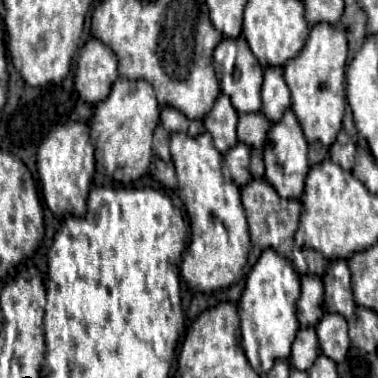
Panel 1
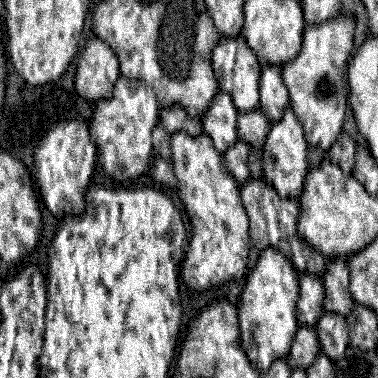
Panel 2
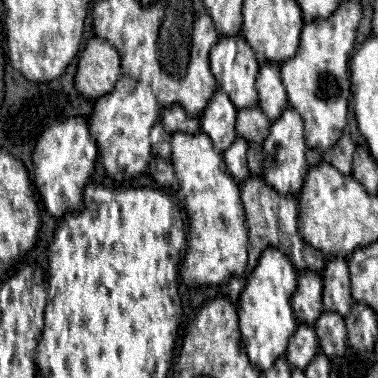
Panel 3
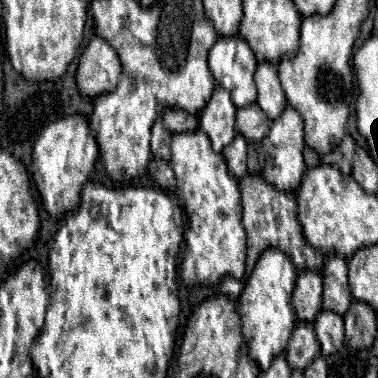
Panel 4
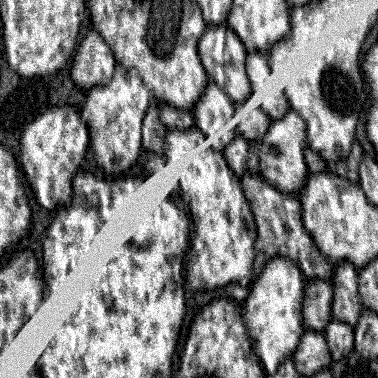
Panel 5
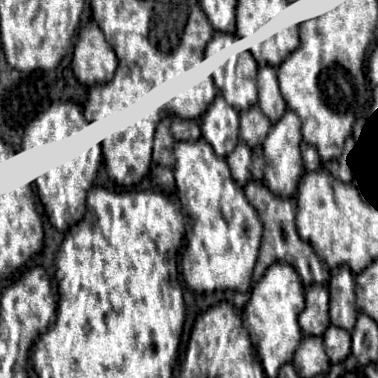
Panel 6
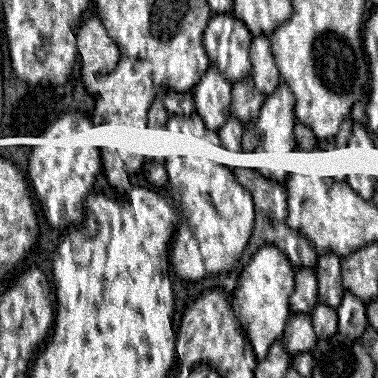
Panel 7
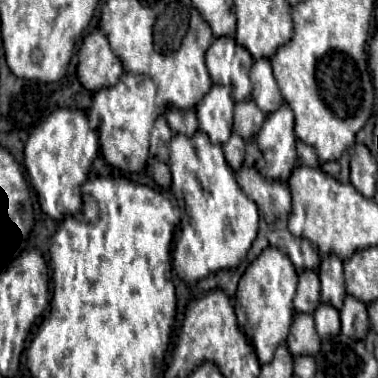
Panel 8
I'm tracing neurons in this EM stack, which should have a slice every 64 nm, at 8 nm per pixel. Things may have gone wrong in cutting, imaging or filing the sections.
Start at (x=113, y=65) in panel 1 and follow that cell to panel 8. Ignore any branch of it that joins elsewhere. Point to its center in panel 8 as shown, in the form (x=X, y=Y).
(x=99, y=67)

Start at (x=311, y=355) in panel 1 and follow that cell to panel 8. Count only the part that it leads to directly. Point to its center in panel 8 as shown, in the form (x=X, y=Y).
(x=303, y=339)

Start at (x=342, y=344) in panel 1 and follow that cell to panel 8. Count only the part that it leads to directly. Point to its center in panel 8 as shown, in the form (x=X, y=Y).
(x=327, y=319)

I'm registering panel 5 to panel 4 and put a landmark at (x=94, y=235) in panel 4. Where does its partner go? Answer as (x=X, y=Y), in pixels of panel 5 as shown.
(x=86, y=227)

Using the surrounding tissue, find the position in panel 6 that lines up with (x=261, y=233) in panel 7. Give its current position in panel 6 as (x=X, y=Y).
(x=272, y=249)

